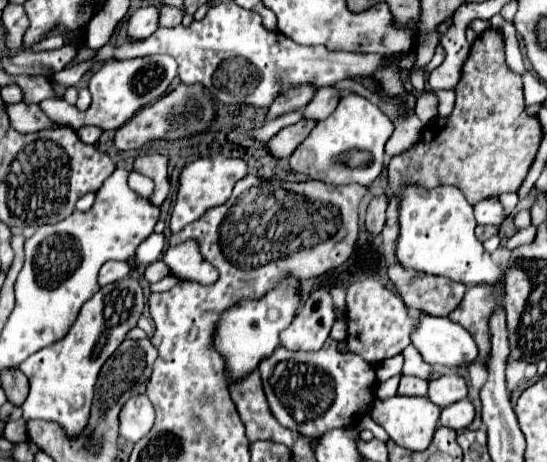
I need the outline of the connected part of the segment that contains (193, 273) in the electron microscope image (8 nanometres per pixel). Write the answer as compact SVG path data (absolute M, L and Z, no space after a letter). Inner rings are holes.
M195 243L167 247L161 259L169 267L169 273L187 277L187 272L189 272L191 280L205 286L213 284L219 276L217 270L203 259ZM171 261L173 261L173 265L171 265Z

